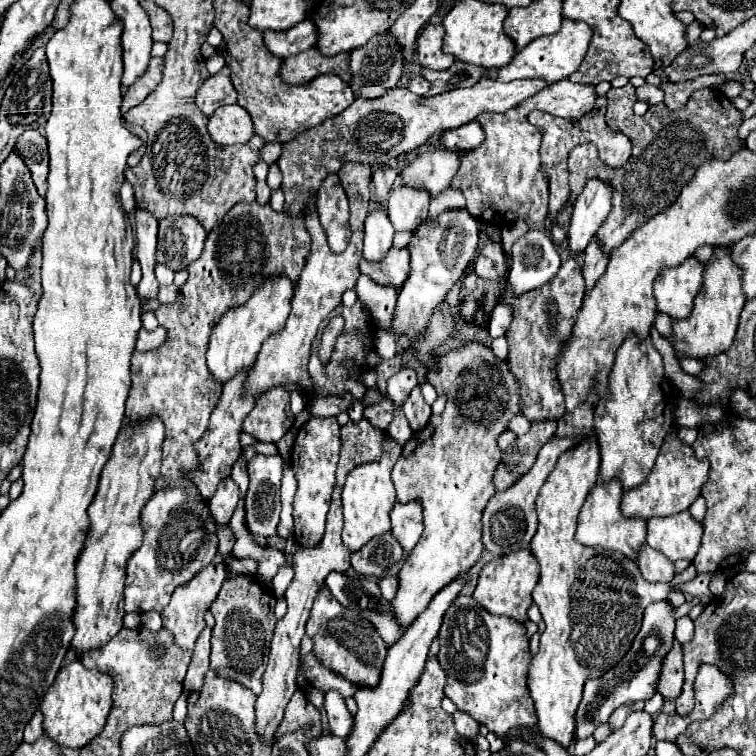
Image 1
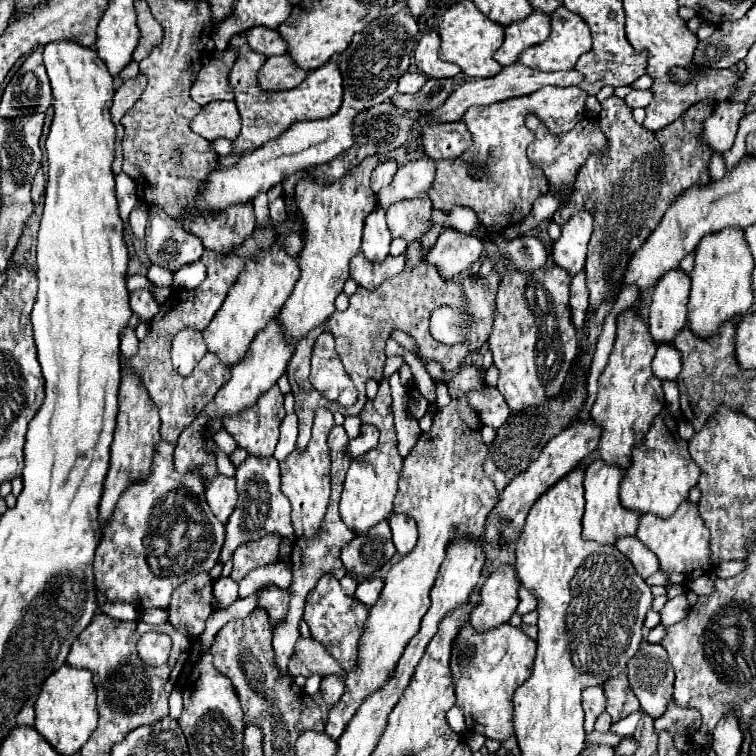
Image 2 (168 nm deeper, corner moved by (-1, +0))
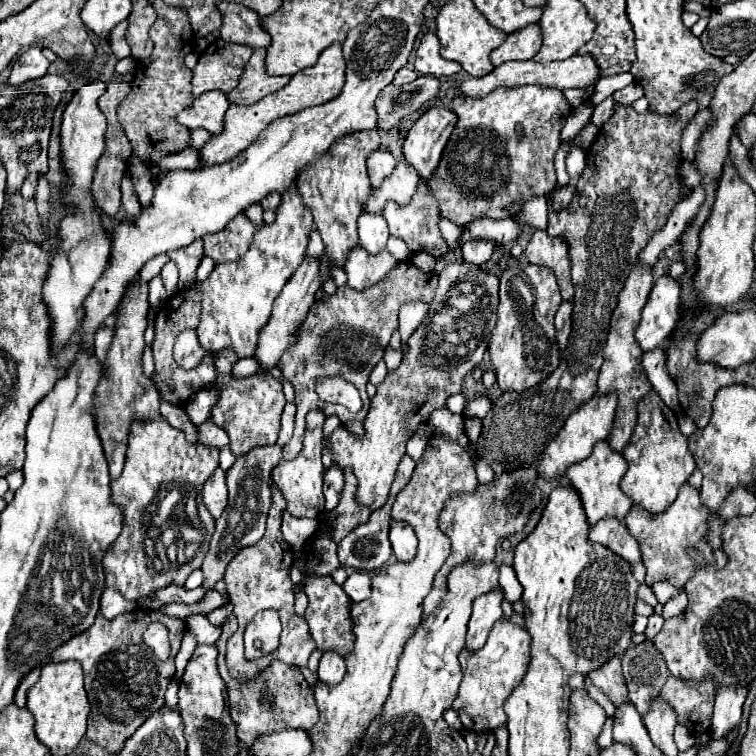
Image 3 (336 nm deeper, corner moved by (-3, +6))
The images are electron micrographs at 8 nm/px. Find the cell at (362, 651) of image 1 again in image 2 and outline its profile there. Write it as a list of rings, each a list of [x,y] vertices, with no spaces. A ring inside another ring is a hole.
[[[325,574],[325,576],[321,576],[321,580],[317,582],[317,586],[307,596],[307,606],[305,606],[303,620],[309,624],[311,636],[317,642],[325,644],[325,648],[333,654],[333,658],[339,660],[341,668],[345,668],[349,672],[349,670],[357,668],[357,646],[359,646],[361,630],[363,630],[363,626],[367,622],[367,616],[369,616],[369,612],[367,612],[365,604],[349,598],[343,592],[339,580],[335,576]],[[349,622],[353,622],[357,626],[353,626],[349,630]]]

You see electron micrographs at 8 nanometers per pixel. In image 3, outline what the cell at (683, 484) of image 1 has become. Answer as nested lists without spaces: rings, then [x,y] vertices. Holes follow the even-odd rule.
[[[651,390],[639,400],[637,410],[637,426],[633,430],[631,440],[623,448],[623,456],[629,468],[621,480],[621,490],[633,500],[633,504],[639,504],[649,512],[659,514],[671,506],[677,496],[677,490],[695,470],[695,460],[687,450],[687,438],[679,432],[675,414],[663,404],[655,390]]]

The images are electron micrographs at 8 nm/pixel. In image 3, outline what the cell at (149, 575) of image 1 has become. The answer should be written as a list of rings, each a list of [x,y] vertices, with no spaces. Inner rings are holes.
[[[167,420],[131,422],[125,468],[121,478],[111,482],[113,502],[123,506],[125,512],[125,526],[103,558],[107,586],[115,586],[133,602],[171,584],[183,586],[187,576],[201,566],[207,554],[207,538],[215,530],[215,520],[205,518],[201,488],[217,464],[217,448],[187,442],[185,432],[171,428]],[[165,530],[177,534],[177,542],[169,548],[161,542]]]

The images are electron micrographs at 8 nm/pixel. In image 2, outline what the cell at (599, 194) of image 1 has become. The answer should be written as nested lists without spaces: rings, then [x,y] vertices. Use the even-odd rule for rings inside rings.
[[[583,210],[561,226],[561,238],[553,244],[553,262],[575,276],[585,266],[587,244],[593,234],[593,214]]]

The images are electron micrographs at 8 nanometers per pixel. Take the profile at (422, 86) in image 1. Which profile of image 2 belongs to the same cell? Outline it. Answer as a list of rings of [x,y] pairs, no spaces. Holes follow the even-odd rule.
[[[407,72],[399,78],[399,92],[401,94],[415,94],[423,88],[423,84],[427,82],[427,76],[425,74],[419,74],[419,72]]]

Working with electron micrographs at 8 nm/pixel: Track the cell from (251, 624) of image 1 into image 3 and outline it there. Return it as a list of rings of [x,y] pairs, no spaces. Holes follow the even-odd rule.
[[[229,616],[229,620],[223,624],[223,634],[217,640],[217,666],[219,666],[219,674],[223,678],[223,682],[227,684],[227,704],[229,704],[229,714],[231,720],[237,726],[237,738],[245,744],[251,744],[259,734],[269,734],[269,732],[279,732],[279,730],[287,730],[287,728],[311,728],[317,718],[317,706],[315,700],[309,700],[313,696],[313,690],[309,688],[307,680],[303,678],[301,670],[295,666],[287,666],[279,660],[275,660],[271,664],[271,668],[267,668],[265,672],[261,672],[261,676],[253,682],[241,684],[233,678],[229,678],[227,666],[225,666],[225,644],[227,638],[237,630],[237,620],[235,616]]]

